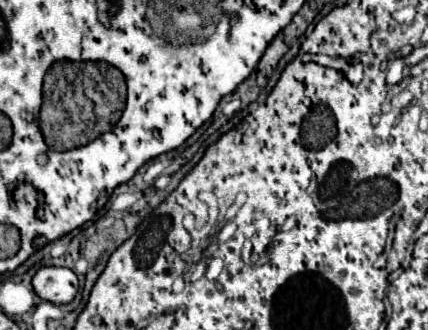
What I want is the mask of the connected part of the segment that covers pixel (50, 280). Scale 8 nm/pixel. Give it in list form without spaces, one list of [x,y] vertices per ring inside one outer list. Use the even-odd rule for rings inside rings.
[[[46,266],[32,278],[34,292],[52,304],[68,304],[78,292],[78,278],[70,268]]]

